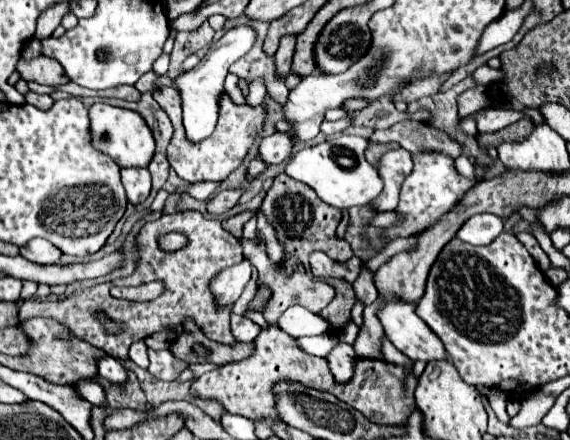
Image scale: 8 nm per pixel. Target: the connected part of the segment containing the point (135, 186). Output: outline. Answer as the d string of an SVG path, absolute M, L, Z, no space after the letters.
M121 169L121 181L131 205L141 205L151 191L151 175L147 169Z

